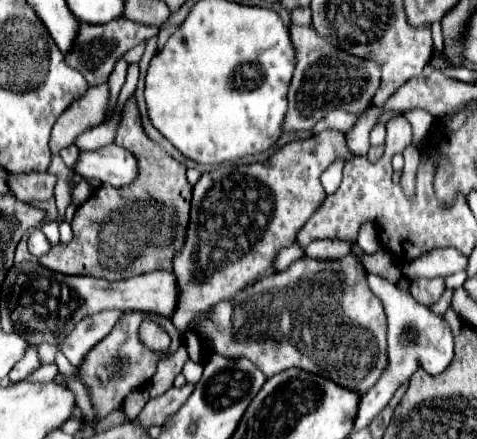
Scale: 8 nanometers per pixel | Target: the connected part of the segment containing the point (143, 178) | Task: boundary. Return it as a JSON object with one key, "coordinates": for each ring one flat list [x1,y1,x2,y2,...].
{"coordinates":[[134,96,128,98,120,112,114,144,136,156,136,180,122,188,98,188,94,198,84,202,74,214,72,242,54,246,48,254,38,258,44,268,68,276,104,278,108,282,126,280,128,274,154,270,172,272,172,260,184,248,190,220,192,186,186,180,186,166,176,162,160,144,146,136]]}

